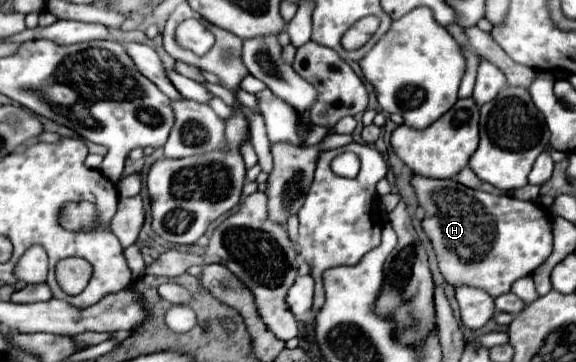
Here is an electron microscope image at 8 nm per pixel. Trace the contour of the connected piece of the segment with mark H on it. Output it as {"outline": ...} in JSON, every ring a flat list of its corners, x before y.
{"outline":[[414,176,412,186,426,210,422,226,434,244,438,268,448,284,476,286,496,298,510,292,518,278,532,274,552,252,552,218,534,202,486,194,460,186,456,180]]}

